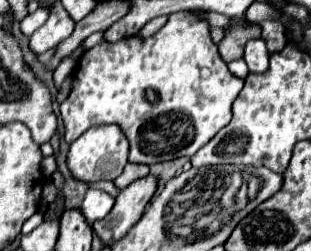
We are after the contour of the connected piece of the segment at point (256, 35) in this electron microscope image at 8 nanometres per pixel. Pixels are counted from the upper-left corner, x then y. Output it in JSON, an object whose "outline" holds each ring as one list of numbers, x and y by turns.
{"outline":[[234,19,230,29,226,29,225,37,220,43,220,55,226,63,234,61,234,59,240,59,242,53,244,53,244,45,250,41,250,39,260,39,260,27,258,25,244,25,246,21,238,21]]}

